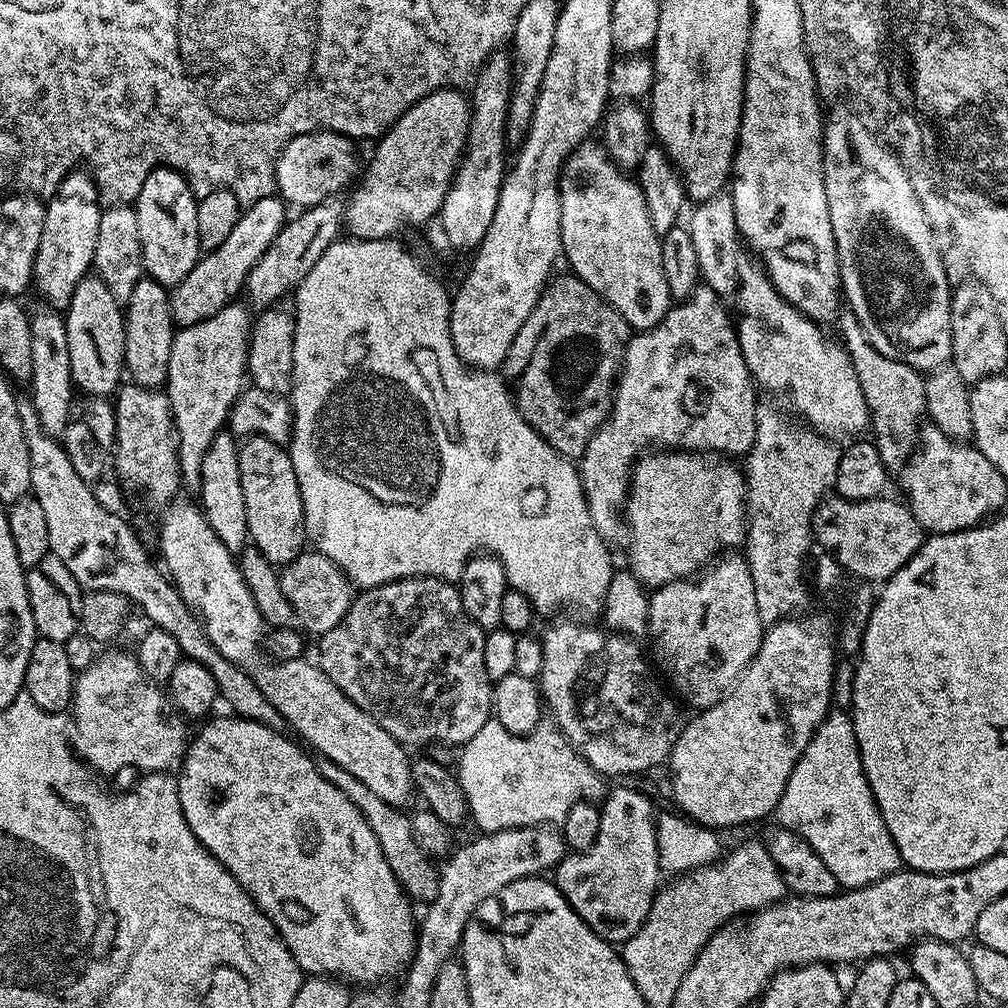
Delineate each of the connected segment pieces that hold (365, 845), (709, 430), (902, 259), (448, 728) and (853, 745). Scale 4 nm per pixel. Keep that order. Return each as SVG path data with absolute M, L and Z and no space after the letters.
M235 714L227 715L220 716L217 720L209 719L209 724L193 740L191 737L178 768L182 814L186 814L186 822L194 838L198 838L200 845L240 883L242 890L250 894L250 898L256 907L263 910L266 918L270 918L270 922L286 942L294 962L298 962L301 973L343 978L353 985L356 983L356 986L379 985L387 976L394 975L400 967L401 971L416 955L418 920L417 917L412 917L413 901L400 887L400 881L386 862L382 846L378 846L378 838L374 838L374 830L370 830L358 806L354 806L354 802L350 802L350 798L346 798L342 790L338 790L329 780L322 778L322 774L316 769L315 759L311 755L308 757L309 753L291 735L275 732L270 726L254 720L244 720Z
M701 283L687 299L669 308L660 324L637 331L624 347L624 359L612 397L612 410L607 420L588 439L584 455L578 460L584 497L596 528L607 530L615 526L616 516L618 520L630 491L632 466L645 450L663 446L668 450L691 450L705 454L747 454L752 449L758 388L746 366L746 358L742 358L736 324L733 317L732 320L728 317L724 304L718 293L710 290L708 284Z
M836 108L832 113L827 113L824 121L824 185L826 186L826 206L830 210L830 226L834 226L834 242L838 250L838 262L840 263L840 287L842 289L843 299L846 301L847 307L858 318L858 322L862 326L862 330L866 334L866 338L870 338L870 346L874 346L874 350L878 350L878 354L886 354L886 358L894 358L898 362L908 364L916 369L921 374L932 372L936 368L941 368L944 364L949 363L952 359L952 323L950 322L950 314L952 313L952 292L950 291L950 284L948 288L948 276L950 276L949 269L945 268L944 260L940 256L940 251L936 249L936 242L928 225L928 216L922 210L920 205L920 195L916 193L916 188L910 182L908 173L905 169L904 163L900 161L899 155L879 135L876 136L867 128L866 125L860 121L860 116L856 112L851 112L848 108Z
M405 576L403 580L390 580L386 584L379 584L377 588L363 589L353 599L342 622L338 622L338 626L334 626L334 630L323 633L319 637L320 657L318 657L318 663L322 671L330 678L330 682L334 682L334 686L338 686L338 690L342 690L342 694L346 694L346 698L350 698L350 702L354 702L354 706L358 706L366 714L370 714L370 718L374 718L374 722L378 722L378 726L382 726L382 730L386 730L386 734L390 734L398 743L405 746L411 746L411 744L456 744L455 746L462 746L466 742L470 742L470 738L474 738L474 734L478 734L478 730L482 730L482 726L486 726L486 722L493 719L494 716L494 682L486 674L486 662L482 658L485 635L485 629L479 628L470 618L470 614L466 614L466 610L462 606L460 589L453 581L441 580L438 576Z
M829 711L794 766L774 813L780 828L798 834L826 862L841 889L861 888L901 871L902 861L864 773L851 715Z

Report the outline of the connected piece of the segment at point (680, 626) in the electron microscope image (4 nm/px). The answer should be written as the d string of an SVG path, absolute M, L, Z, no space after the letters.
M739 551L717 555L714 563L705 567L695 578L670 582L665 587L655 589L648 597L647 635L656 636L651 655L654 660L656 655L661 670L668 675L667 683L670 688L672 683L673 688L671 691L685 705L688 703L692 710L714 706L723 696L728 695L764 641L766 626L760 621L758 602L754 599L754 578L750 578L747 559L736 552Z

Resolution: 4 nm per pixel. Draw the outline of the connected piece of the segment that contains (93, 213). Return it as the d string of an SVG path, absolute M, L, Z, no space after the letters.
M69 171L47 201L42 222L42 238L32 267L32 284L40 291L43 303L53 310L67 310L70 298L82 277L89 275L98 242L98 222L102 205L96 182L87 171Z

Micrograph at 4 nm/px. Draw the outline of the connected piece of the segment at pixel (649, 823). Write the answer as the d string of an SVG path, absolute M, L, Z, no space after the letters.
M616 788L611 792L612 789L599 805L598 838L594 838L587 850L572 850L565 855L554 869L554 883L568 905L576 911L578 918L588 924L591 932L613 946L623 946L648 917L652 901L656 899L656 893L662 884L662 873L658 862L656 816L652 812L651 798L636 788Z

